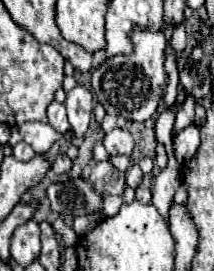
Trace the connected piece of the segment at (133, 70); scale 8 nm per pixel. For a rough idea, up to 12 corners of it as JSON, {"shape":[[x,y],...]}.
{"shape":[[133,31],[91,85],[107,113],[147,121],[165,93],[167,41]]}

